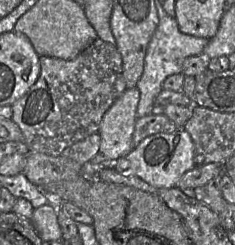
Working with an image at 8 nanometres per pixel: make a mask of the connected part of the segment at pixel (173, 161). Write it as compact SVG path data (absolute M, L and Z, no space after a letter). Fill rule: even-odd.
M184 129L148 136L127 155L114 162L114 169L119 173L136 175L157 188L175 187L182 175L195 166L195 146L190 134Z

